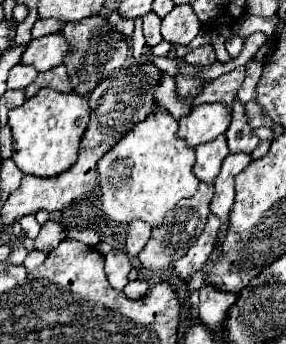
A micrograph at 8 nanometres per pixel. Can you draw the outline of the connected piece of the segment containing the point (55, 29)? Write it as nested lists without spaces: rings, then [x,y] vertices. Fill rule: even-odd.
[[[37,19],[33,29],[31,29],[31,37],[43,37],[47,33],[59,33],[63,21],[57,21],[57,19]]]

